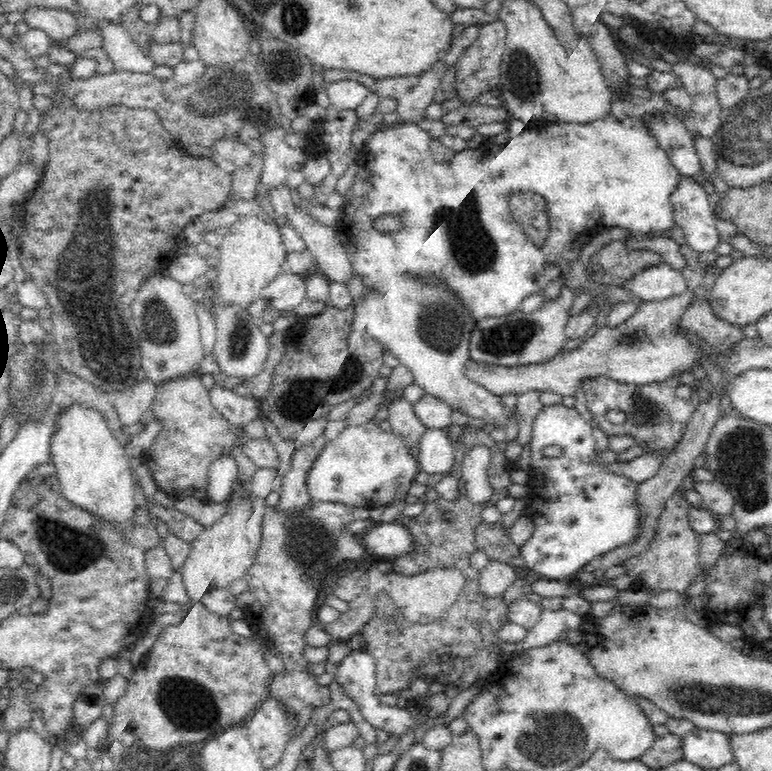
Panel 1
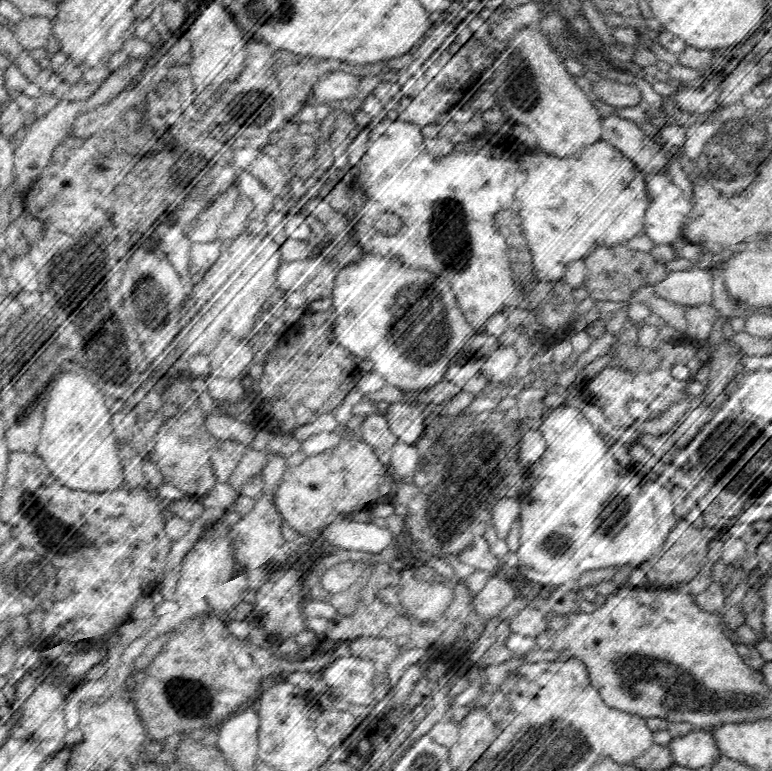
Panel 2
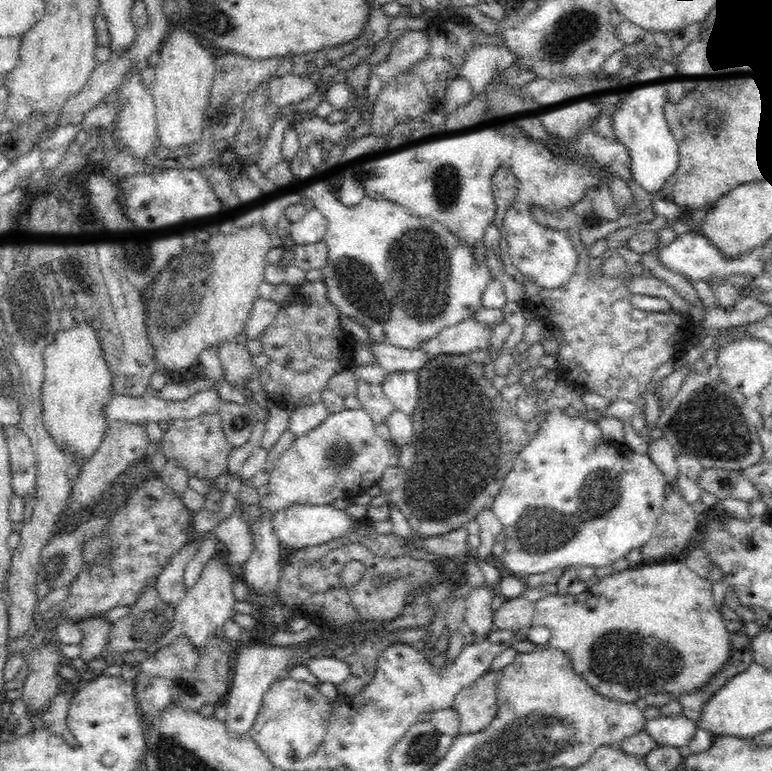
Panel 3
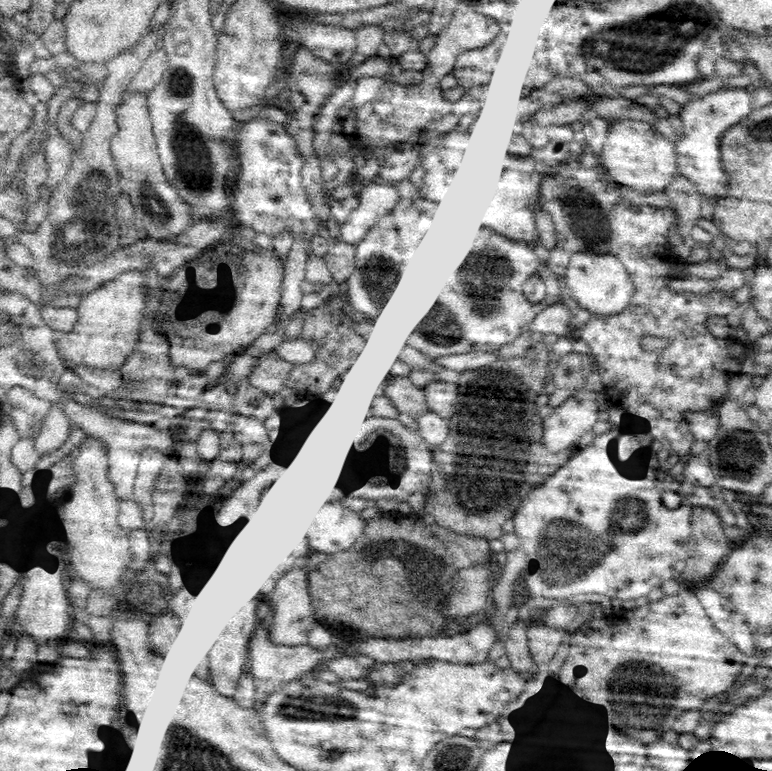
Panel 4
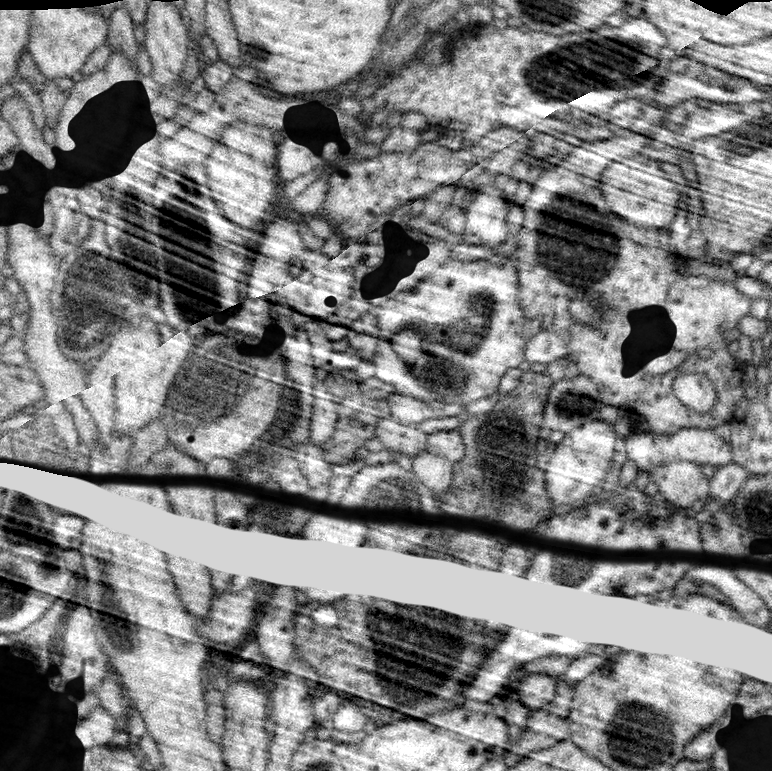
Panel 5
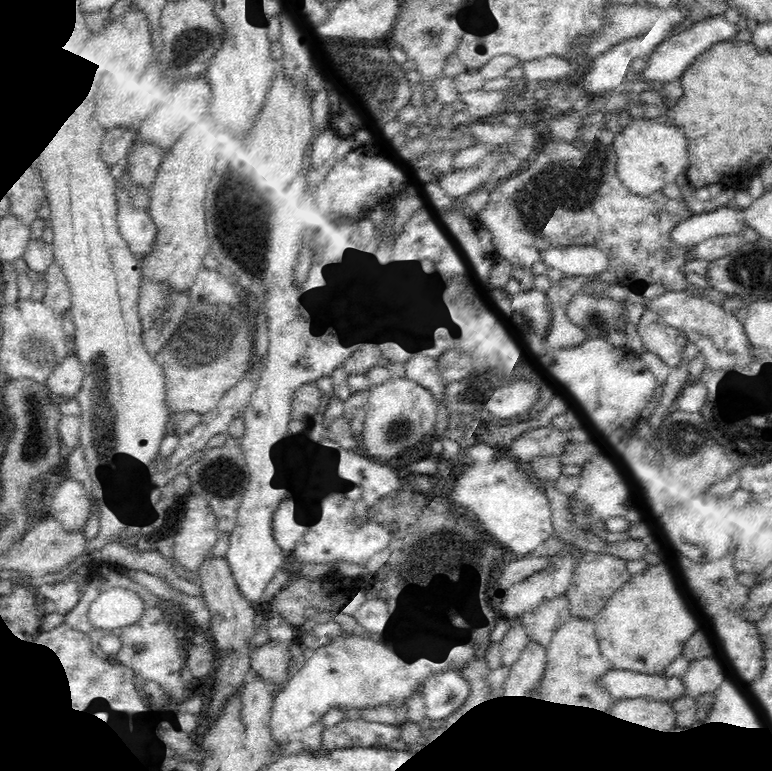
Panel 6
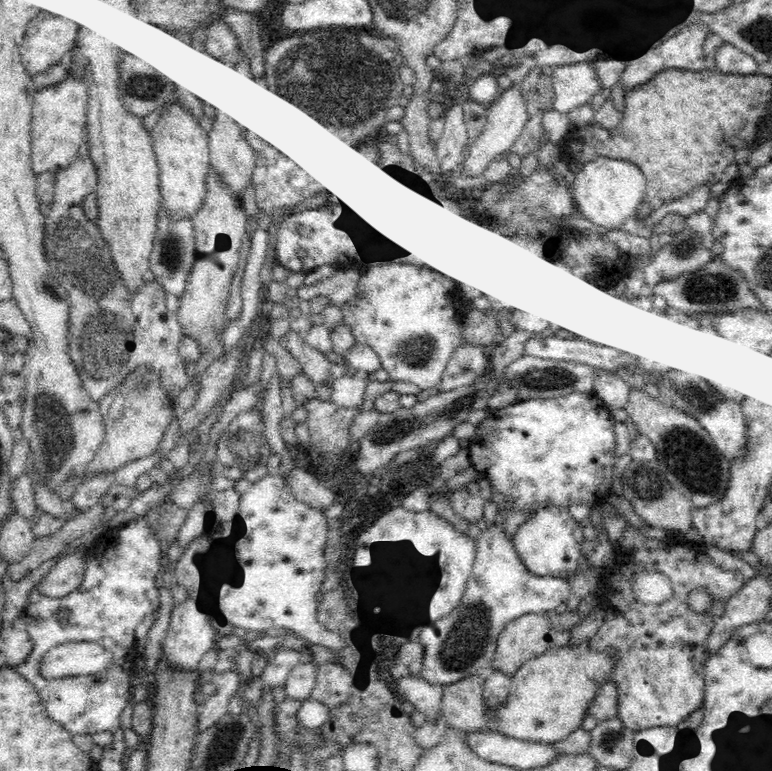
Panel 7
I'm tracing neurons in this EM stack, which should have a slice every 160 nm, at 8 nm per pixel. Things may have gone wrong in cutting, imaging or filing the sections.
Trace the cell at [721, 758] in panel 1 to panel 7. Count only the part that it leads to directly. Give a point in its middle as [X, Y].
[497, 748]

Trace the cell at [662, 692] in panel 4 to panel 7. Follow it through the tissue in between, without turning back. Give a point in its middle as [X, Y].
[548, 697]

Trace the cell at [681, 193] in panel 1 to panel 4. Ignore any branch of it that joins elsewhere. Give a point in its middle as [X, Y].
[699, 154]

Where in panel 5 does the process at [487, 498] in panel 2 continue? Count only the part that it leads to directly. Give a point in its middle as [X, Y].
[496, 492]

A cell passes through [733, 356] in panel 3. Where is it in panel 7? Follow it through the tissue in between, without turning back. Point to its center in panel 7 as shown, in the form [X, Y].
[750, 333]

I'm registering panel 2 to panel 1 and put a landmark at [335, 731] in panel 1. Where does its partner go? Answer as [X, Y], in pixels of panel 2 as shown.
[338, 735]

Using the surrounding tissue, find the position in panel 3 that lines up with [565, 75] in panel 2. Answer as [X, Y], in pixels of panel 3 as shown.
[531, 73]

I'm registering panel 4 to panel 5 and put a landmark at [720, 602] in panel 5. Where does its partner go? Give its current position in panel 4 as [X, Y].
[697, 610]

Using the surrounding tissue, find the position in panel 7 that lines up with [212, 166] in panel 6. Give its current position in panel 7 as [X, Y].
[141, 206]

